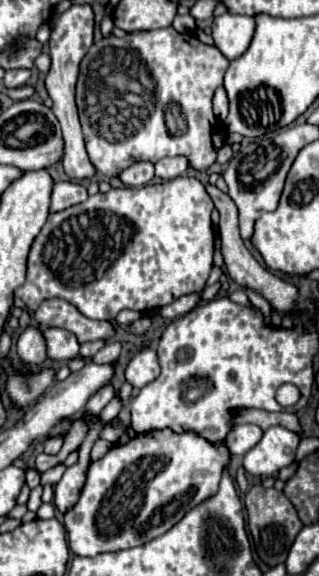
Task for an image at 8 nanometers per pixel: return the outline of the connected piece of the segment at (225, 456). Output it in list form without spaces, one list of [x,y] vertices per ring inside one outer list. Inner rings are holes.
[[[170,428],[136,434],[128,444],[116,444],[108,454],[90,464],[80,500],[64,516],[70,550],[76,556],[96,556],[142,546],[184,518],[186,512],[206,502],[218,492],[224,470],[230,466],[230,450],[226,442],[210,442],[196,432],[172,432]]]

